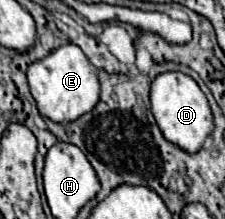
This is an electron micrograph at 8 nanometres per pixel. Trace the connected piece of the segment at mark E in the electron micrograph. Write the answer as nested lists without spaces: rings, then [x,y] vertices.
[[[73,43],[61,45],[49,57],[29,65],[27,81],[29,81],[31,95],[37,103],[39,113],[55,123],[77,121],[81,115],[89,113],[99,101],[97,73],[93,69],[91,61],[85,57],[85,53]]]

